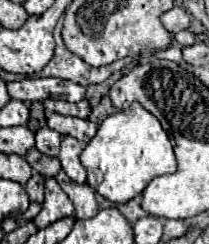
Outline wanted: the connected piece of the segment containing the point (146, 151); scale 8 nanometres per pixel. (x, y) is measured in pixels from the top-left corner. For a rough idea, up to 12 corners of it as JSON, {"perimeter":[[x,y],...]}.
{"perimeter":[[134,102],[80,156],[114,204],[176,170],[160,120]]}

